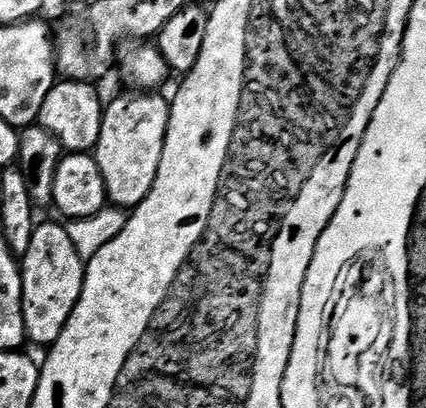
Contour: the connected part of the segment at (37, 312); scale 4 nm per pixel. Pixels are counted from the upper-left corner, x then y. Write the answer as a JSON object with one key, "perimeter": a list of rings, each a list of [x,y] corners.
{"perimeter":[[[40,221],[32,232],[28,250],[21,256],[23,276],[23,315],[27,338],[49,348],[61,336],[69,316],[83,291],[85,260],[77,256],[66,225]]]}

